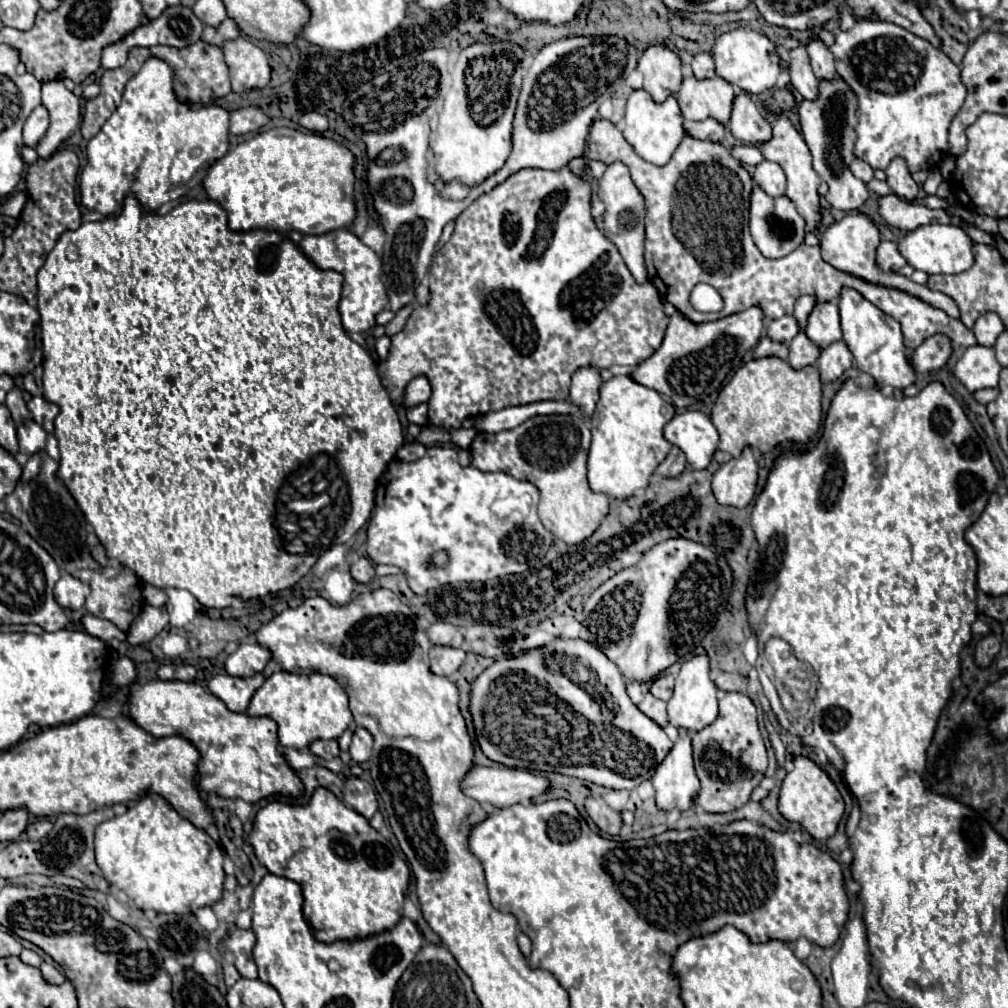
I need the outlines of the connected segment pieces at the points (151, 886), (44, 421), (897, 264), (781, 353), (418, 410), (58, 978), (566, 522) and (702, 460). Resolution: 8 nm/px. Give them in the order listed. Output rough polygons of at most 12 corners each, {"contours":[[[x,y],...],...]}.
{"contours":[[[150,793],[96,827],[96,863],[138,909],[222,897],[224,853]],[[32,397],[28,411],[46,431],[54,431],[58,405]],[[882,241],[876,249],[876,265],[882,271],[898,271],[906,259],[894,241]],[[762,337],[754,349],[754,359],[788,359],[788,347]],[[426,405],[408,409],[408,421],[426,425]],[[43,962],[40,971],[50,984],[60,985],[64,974],[52,964]],[[574,415],[478,433],[472,467],[540,489],[542,525],[580,545],[610,511]],[[684,411],[664,437],[684,451],[692,469],[706,469],[718,431],[700,411]]]}

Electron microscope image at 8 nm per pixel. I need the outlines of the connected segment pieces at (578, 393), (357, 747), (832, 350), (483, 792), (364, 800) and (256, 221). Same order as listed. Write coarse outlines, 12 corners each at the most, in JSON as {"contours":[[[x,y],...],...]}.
{"contours":[[[594,367],[572,375],[570,405],[590,417],[600,375]],[[354,729],[350,755],[364,763],[372,755],[372,735]],[[844,341],[822,349],[816,361],[824,383],[852,367]],[[474,765],[462,791],[486,807],[542,795],[550,783],[530,771]],[[358,777],[346,781],[344,801],[366,819],[378,811],[372,785]],[[288,127],[210,165],[232,231],[348,227],[354,155]]]}

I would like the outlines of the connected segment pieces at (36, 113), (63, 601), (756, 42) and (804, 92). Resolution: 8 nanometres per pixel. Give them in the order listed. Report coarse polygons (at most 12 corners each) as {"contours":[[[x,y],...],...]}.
{"contours":[[[44,105],[24,123],[26,147],[36,147],[46,135],[50,117]],[[64,573],[54,599],[64,609],[80,609],[90,587]],[[752,29],[722,33],[716,75],[750,95],[780,75],[774,43]],[[804,47],[792,49],[790,79],[804,99],[818,99],[812,75]]]}

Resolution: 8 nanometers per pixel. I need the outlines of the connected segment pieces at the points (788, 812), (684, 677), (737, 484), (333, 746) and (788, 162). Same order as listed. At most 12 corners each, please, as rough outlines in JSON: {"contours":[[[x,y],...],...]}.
{"contours":[[[808,757],[784,777],[778,811],[812,839],[836,833],[844,801]],[[708,655],[686,661],[668,701],[676,729],[700,731],[718,717]],[[752,449],[724,463],[712,479],[720,505],[744,509],[756,493]],[[318,739],[310,751],[322,759],[334,759],[340,753],[336,739]],[[786,115],[760,147],[788,179],[786,197],[806,221],[822,221],[810,151]]]}

